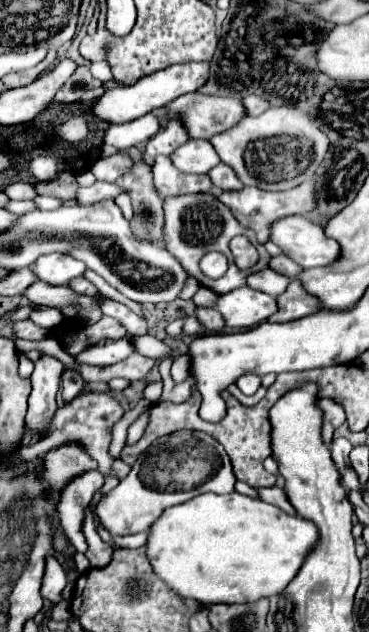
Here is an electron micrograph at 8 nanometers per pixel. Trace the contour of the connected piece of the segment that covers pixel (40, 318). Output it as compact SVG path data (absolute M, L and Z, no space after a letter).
M36 307L30 314L30 320L40 327L51 329L63 320L63 315L55 308Z

